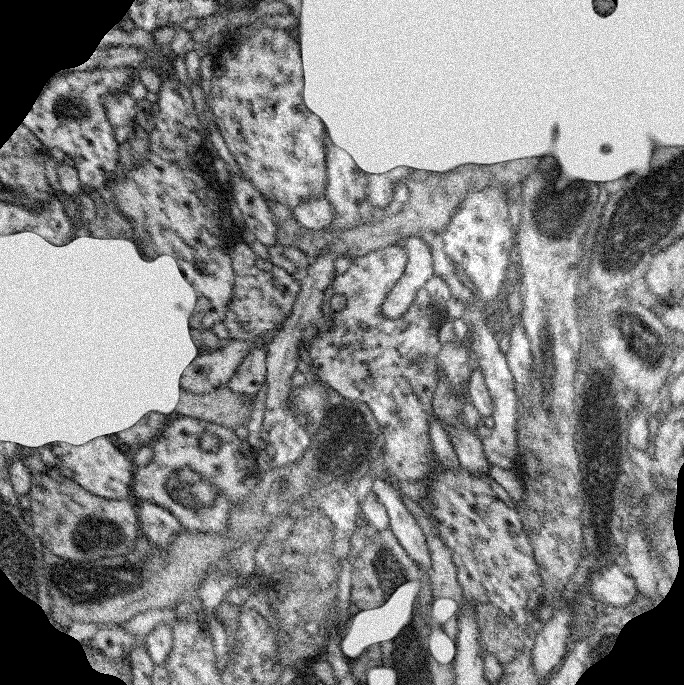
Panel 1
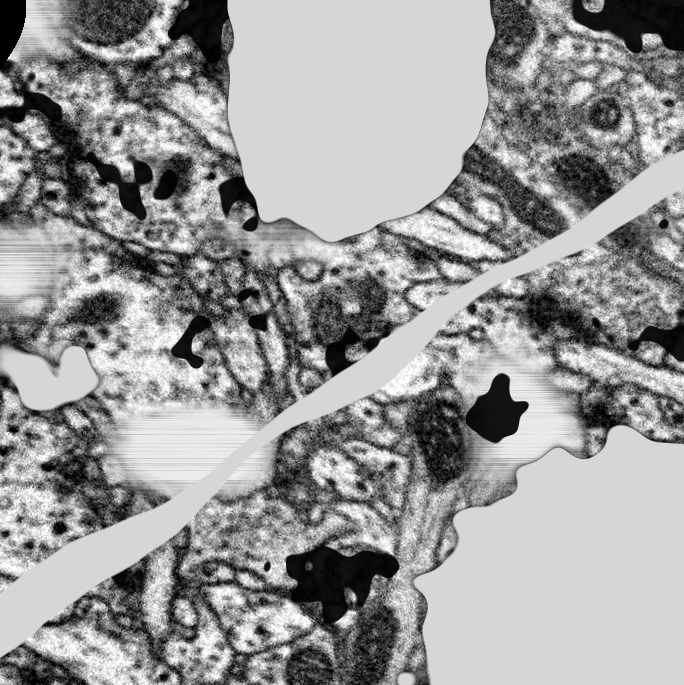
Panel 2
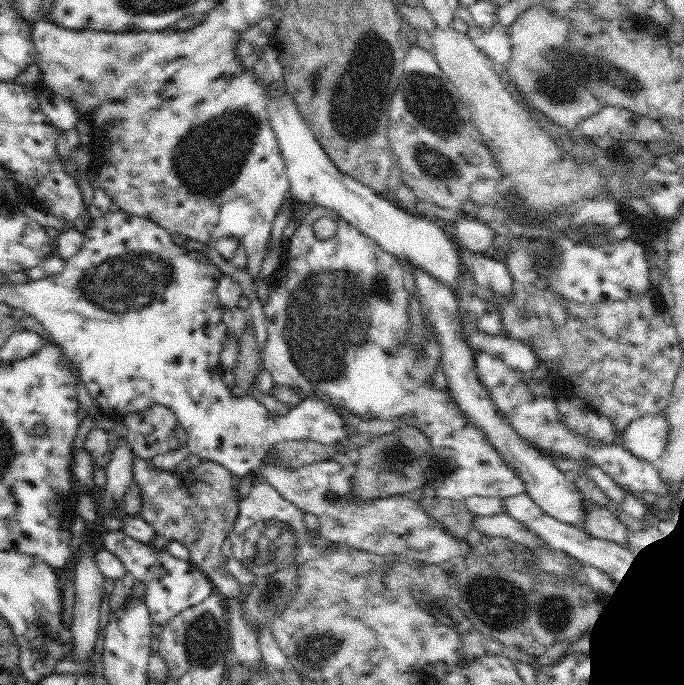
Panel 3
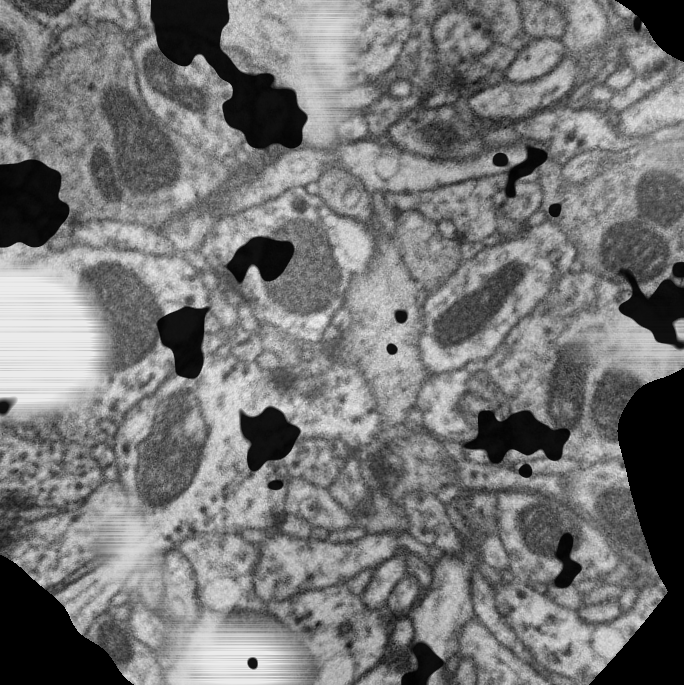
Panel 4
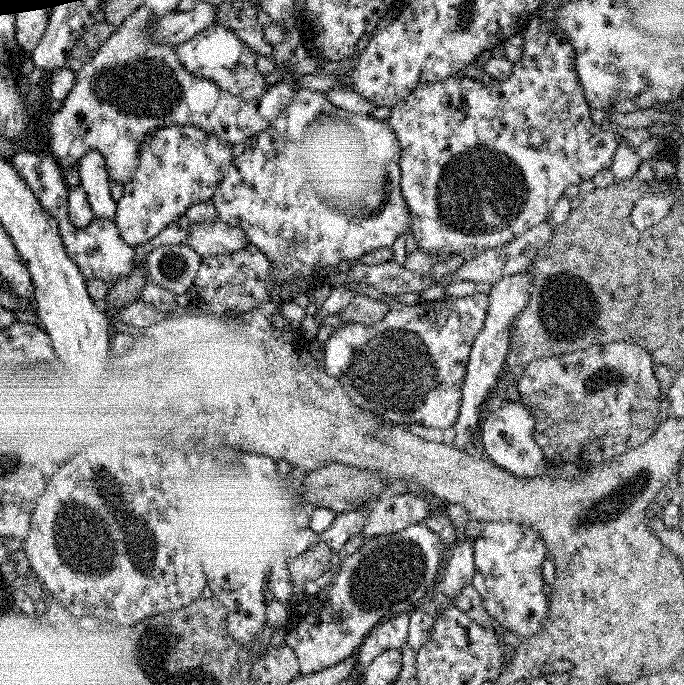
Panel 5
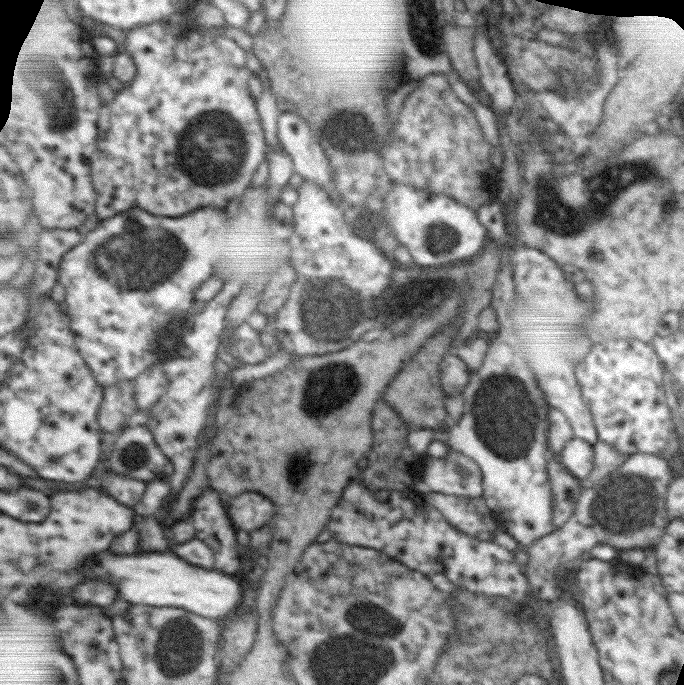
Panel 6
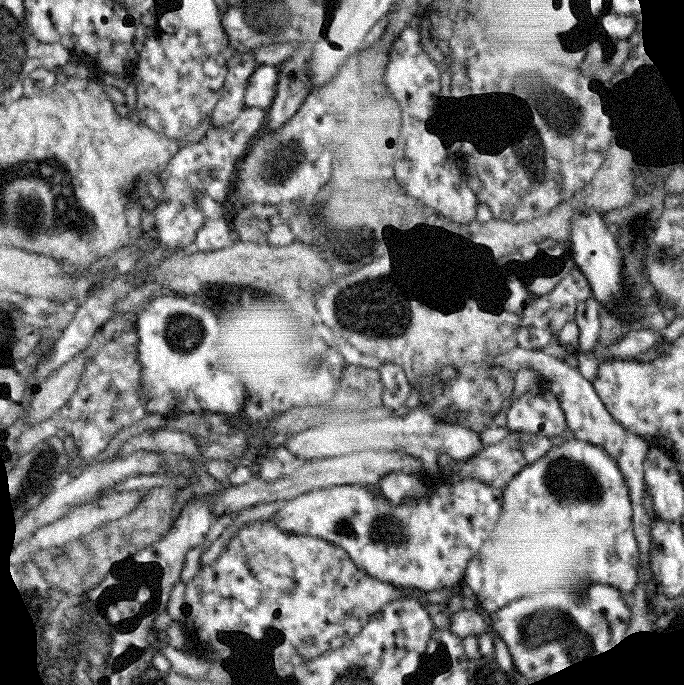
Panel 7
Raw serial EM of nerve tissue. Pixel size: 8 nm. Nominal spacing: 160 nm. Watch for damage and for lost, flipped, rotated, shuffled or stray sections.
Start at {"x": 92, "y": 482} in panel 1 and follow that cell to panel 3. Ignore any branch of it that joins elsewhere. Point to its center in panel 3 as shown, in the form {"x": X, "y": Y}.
{"x": 169, "y": 587}

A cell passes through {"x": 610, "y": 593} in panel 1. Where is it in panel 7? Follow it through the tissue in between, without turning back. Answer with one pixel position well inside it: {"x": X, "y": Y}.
{"x": 260, "y": 89}

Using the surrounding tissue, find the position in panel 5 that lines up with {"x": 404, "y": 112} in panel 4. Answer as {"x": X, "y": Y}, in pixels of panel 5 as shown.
{"x": 434, "y": 564}

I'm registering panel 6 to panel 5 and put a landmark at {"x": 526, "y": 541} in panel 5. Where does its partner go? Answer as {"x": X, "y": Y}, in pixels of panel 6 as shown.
{"x": 544, "y": 277}

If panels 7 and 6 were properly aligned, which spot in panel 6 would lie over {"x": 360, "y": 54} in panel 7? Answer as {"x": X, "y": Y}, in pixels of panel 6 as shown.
{"x": 529, "y": 546}

